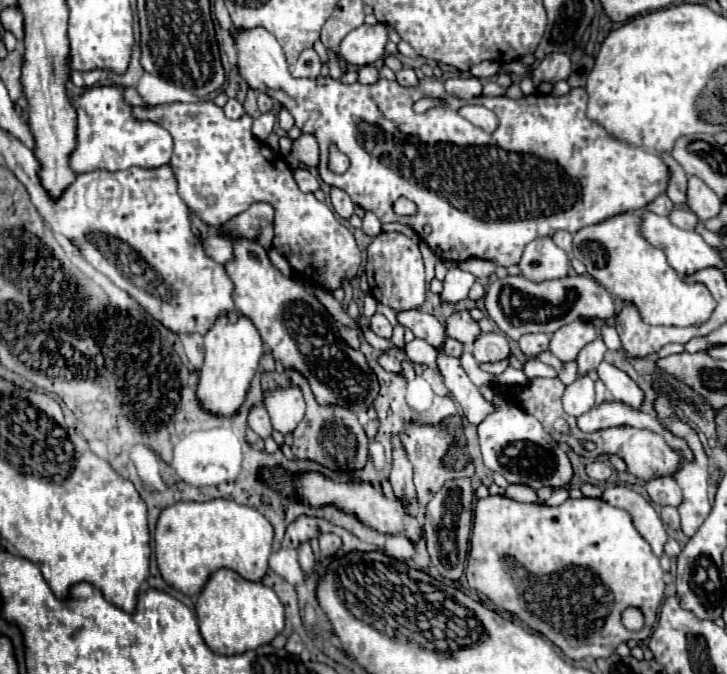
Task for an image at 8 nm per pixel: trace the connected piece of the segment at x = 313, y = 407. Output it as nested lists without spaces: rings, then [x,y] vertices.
[[[276,370],[262,378],[262,388],[266,392],[284,388],[284,386],[300,386],[300,390],[304,394],[304,402],[306,402],[306,416],[294,430],[292,454],[300,460],[314,460],[334,472],[362,470],[366,464],[366,458],[368,458],[368,438],[366,438],[356,414],[352,414],[348,408],[342,408],[342,406],[320,406],[314,400],[306,378],[294,370]]]

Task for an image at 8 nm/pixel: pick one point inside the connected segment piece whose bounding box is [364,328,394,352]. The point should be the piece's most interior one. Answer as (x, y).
(379, 343)

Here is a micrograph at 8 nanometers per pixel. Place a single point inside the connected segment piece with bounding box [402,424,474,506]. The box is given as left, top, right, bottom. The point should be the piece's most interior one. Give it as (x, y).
(426, 446)

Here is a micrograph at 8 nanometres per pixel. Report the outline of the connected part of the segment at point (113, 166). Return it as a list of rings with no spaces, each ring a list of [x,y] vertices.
[[[92,86],[80,98],[74,100],[78,112],[78,144],[70,156],[70,166],[74,172],[92,170],[128,170],[130,166],[158,168],[170,162],[172,156],[172,136],[168,130],[154,122],[138,122],[132,118],[132,108],[122,100],[122,90],[118,86]]]

